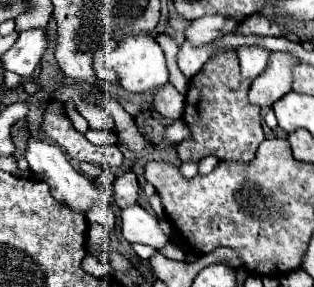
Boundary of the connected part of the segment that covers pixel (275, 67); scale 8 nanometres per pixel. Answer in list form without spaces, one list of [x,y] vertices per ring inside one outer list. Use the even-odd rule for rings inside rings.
[[[272,52],[268,70],[252,82],[248,90],[248,100],[254,106],[270,108],[284,94],[292,90],[292,66],[298,62],[290,52]]]

